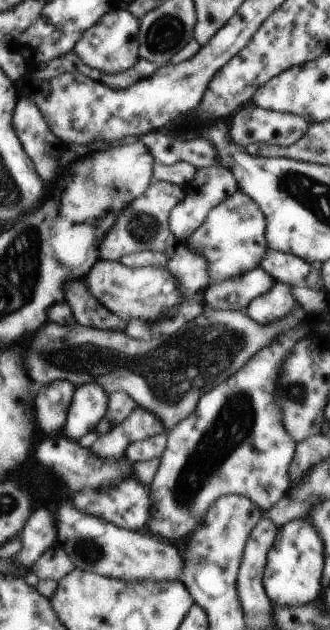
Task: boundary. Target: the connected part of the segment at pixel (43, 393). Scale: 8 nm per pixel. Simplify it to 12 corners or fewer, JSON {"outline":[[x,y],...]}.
{"outline":[[68,380],[37,386],[40,434],[64,432],[75,388]]}

